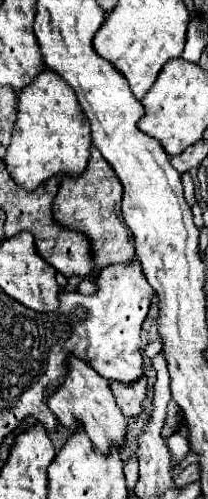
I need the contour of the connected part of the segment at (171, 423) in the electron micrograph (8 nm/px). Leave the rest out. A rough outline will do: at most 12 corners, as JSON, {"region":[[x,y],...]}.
{"region":[[170,401],[161,435],[167,441],[178,431],[182,420],[180,407]]}

